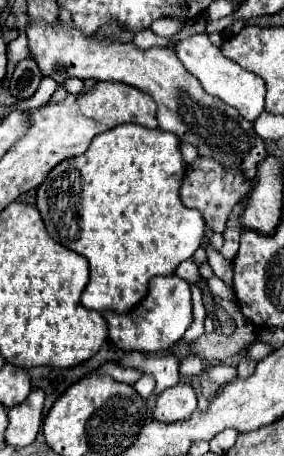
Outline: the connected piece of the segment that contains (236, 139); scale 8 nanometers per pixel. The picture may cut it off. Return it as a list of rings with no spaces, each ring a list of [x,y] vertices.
[[[29,22],[25,26],[29,52],[35,58],[39,70],[51,76],[55,82],[67,78],[95,78],[95,80],[115,80],[131,84],[147,94],[151,94],[159,106],[157,120],[159,128],[177,134],[183,142],[193,144],[199,156],[215,158],[223,168],[239,168],[247,178],[255,176],[257,164],[267,156],[265,140],[255,134],[251,122],[247,122],[235,108],[227,106],[219,98],[207,94],[199,80],[187,74],[185,66],[179,62],[171,48],[149,48],[137,50],[131,42],[111,42],[87,38],[75,28],[65,28],[61,22],[49,26],[45,22]]]

